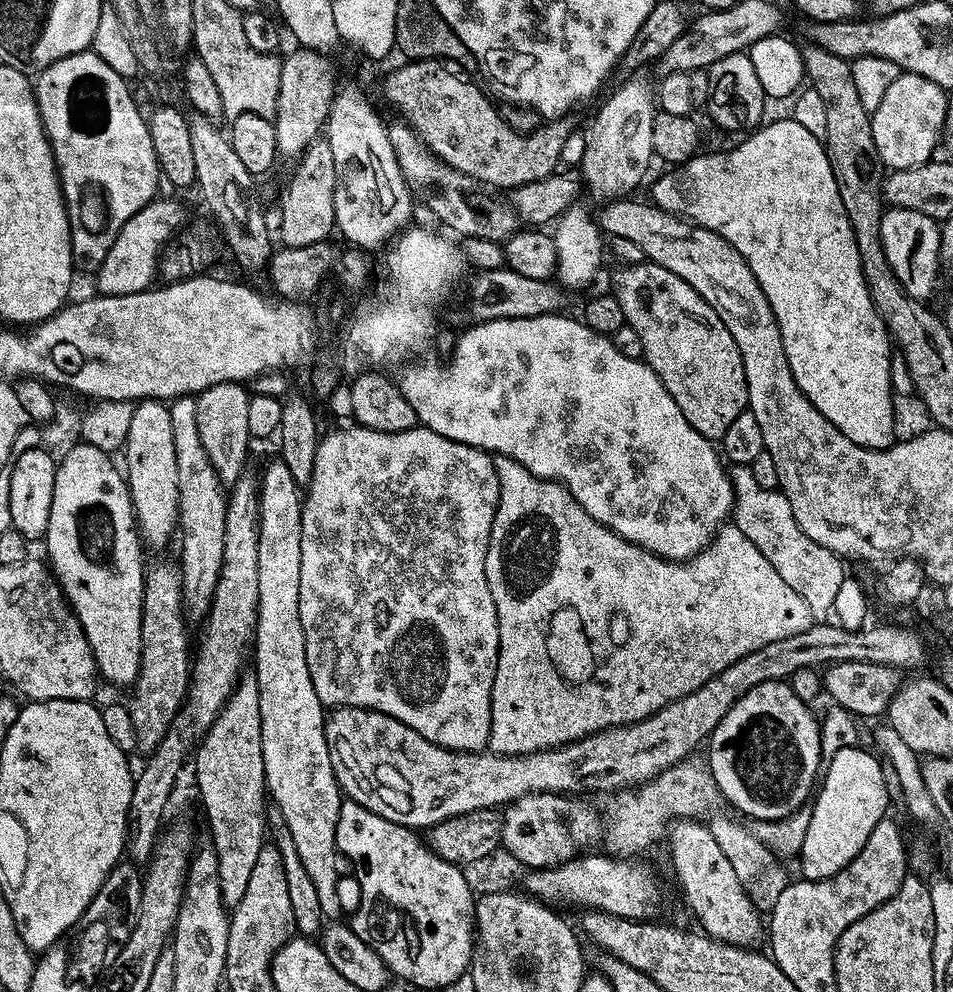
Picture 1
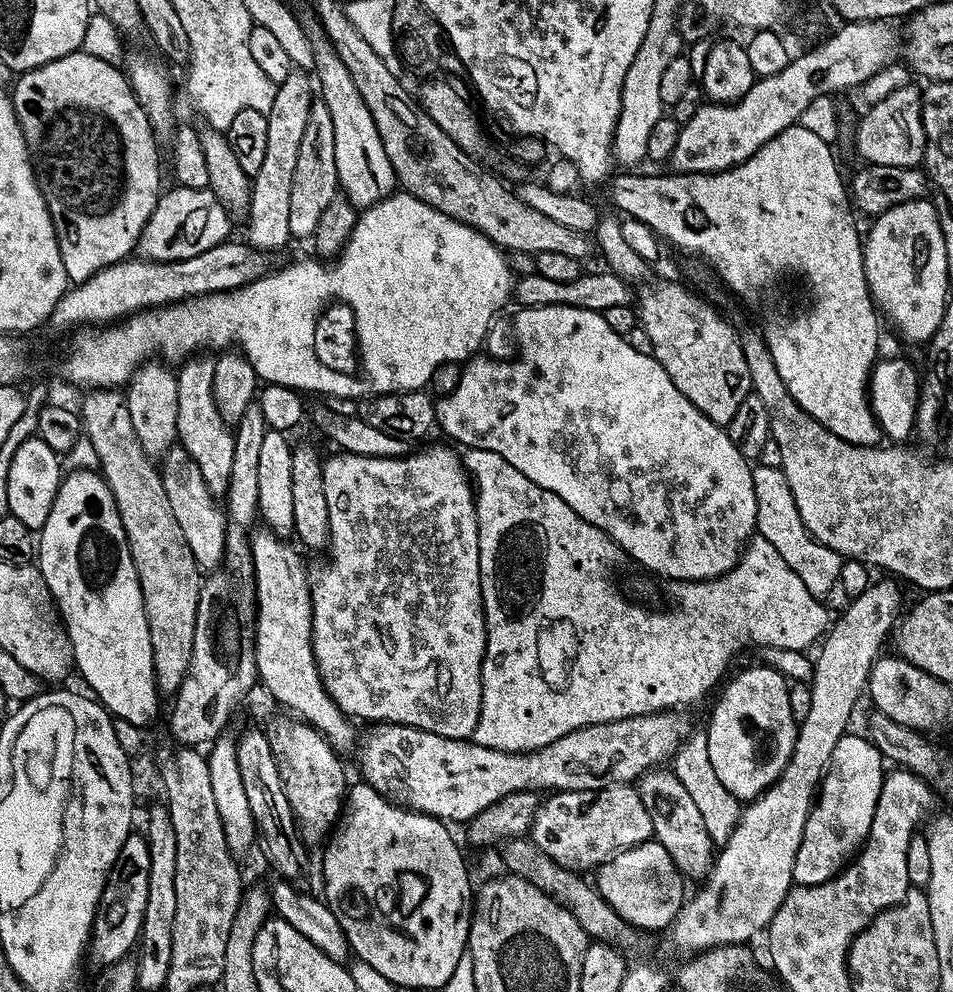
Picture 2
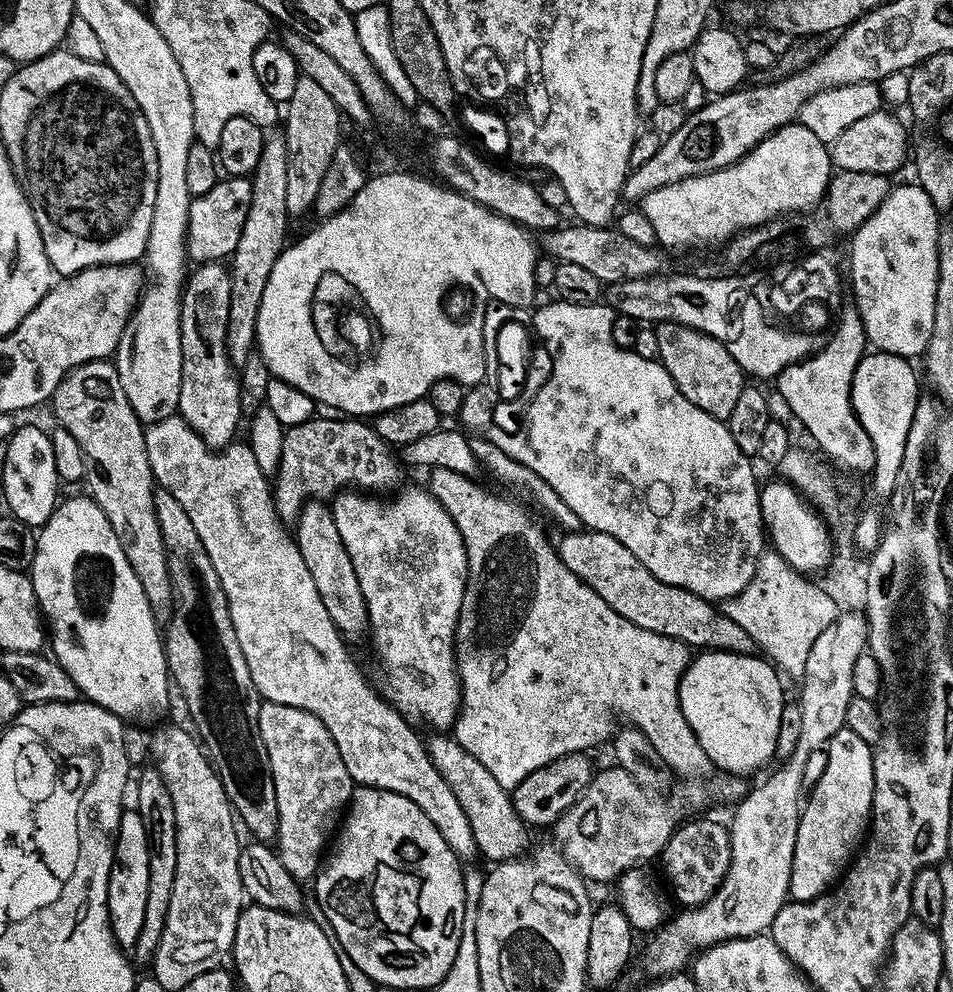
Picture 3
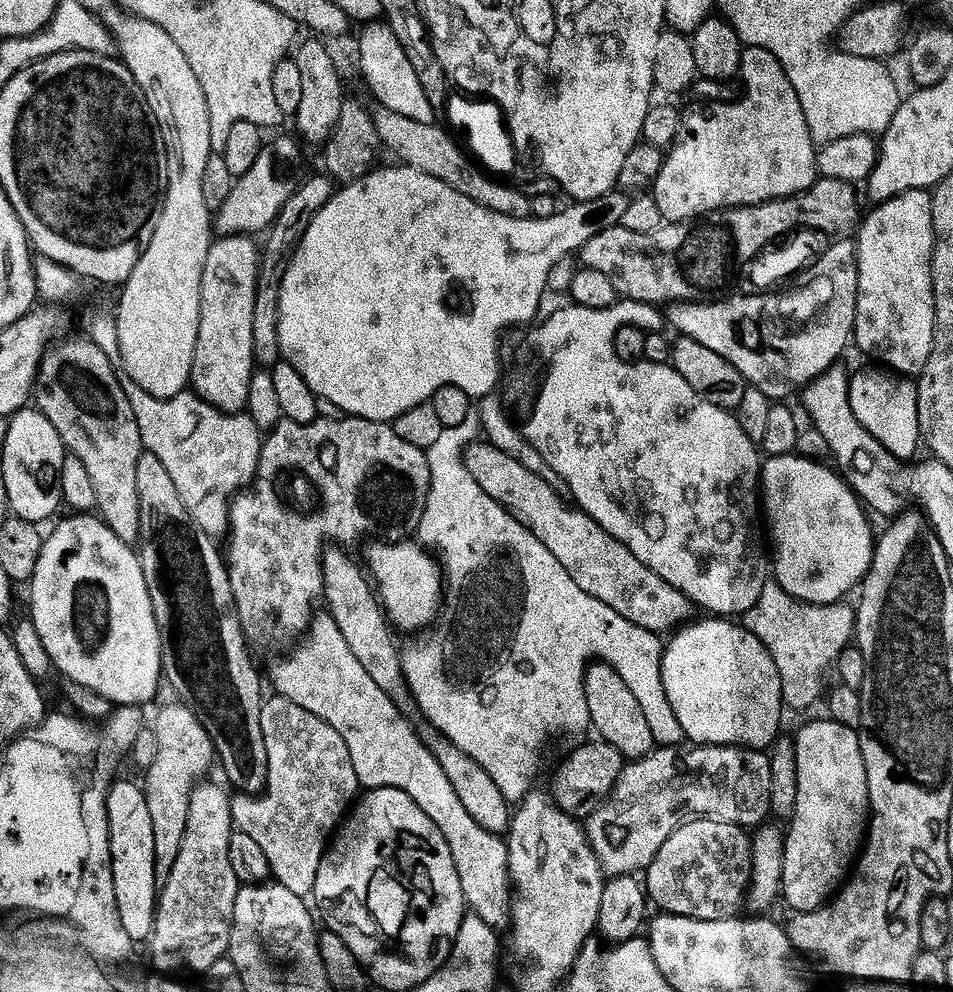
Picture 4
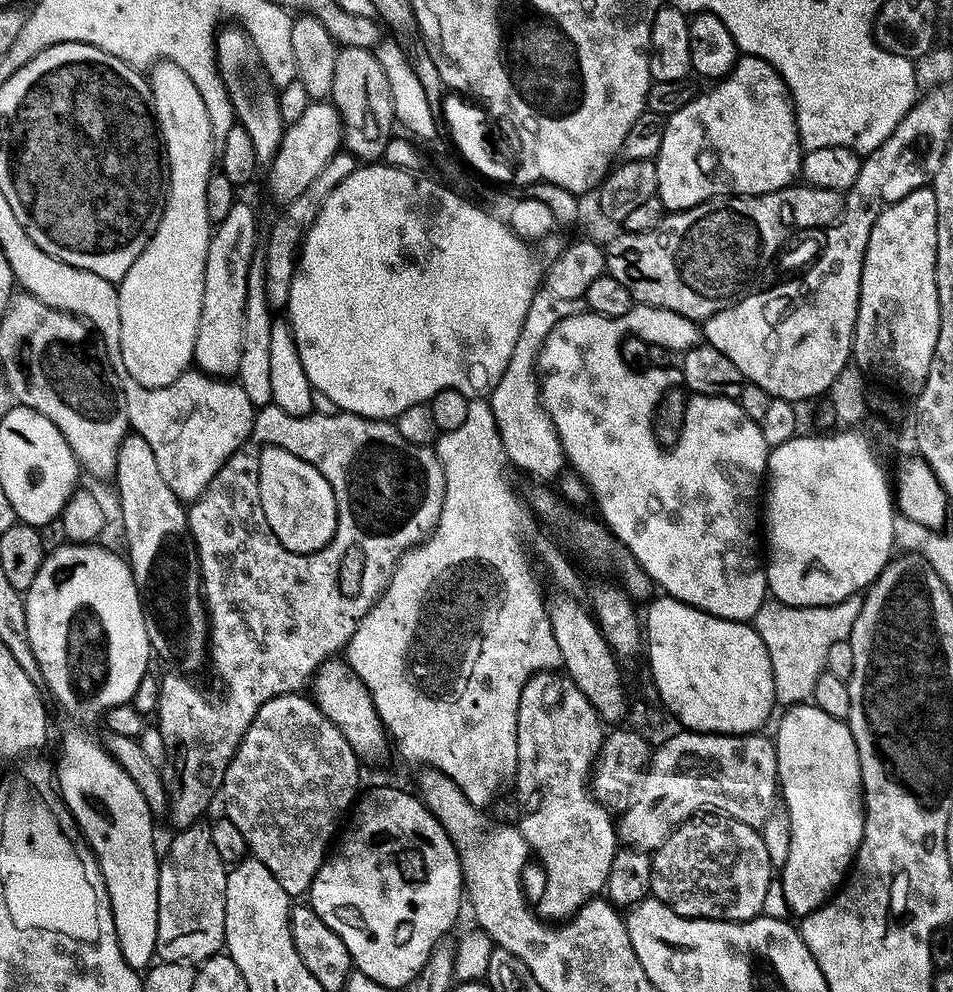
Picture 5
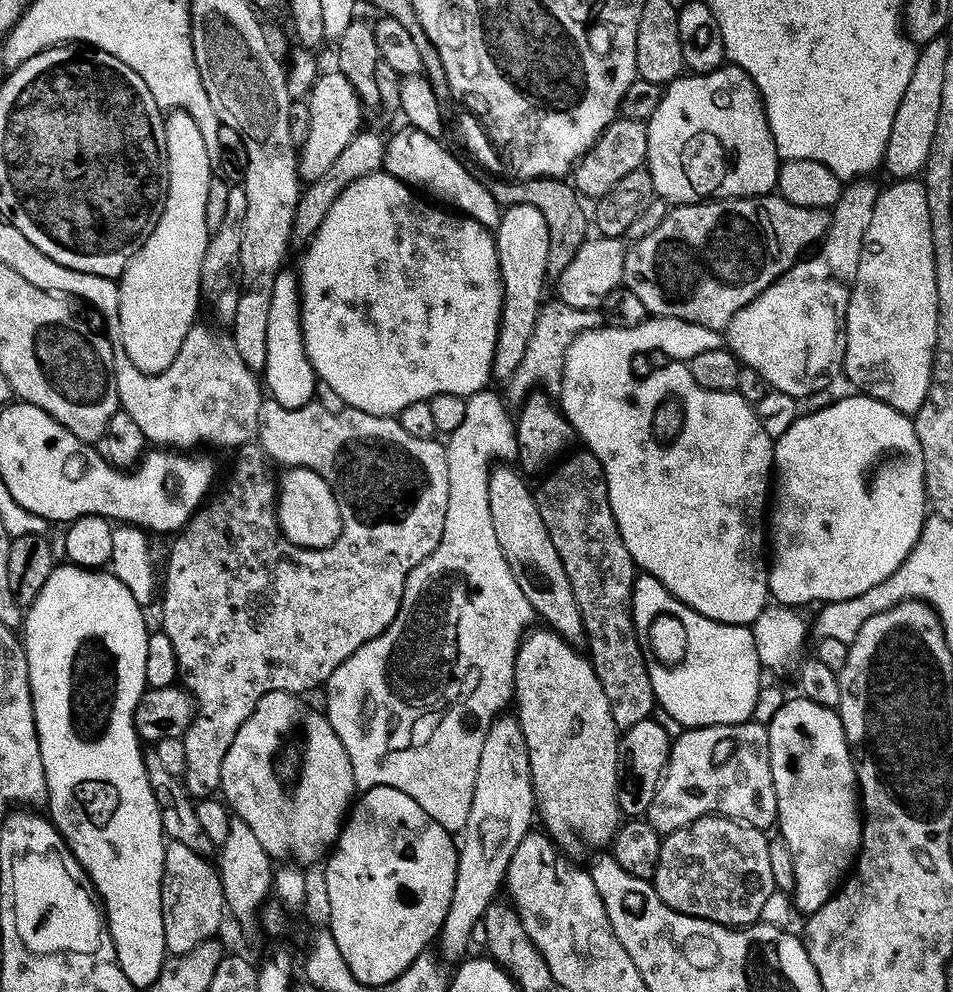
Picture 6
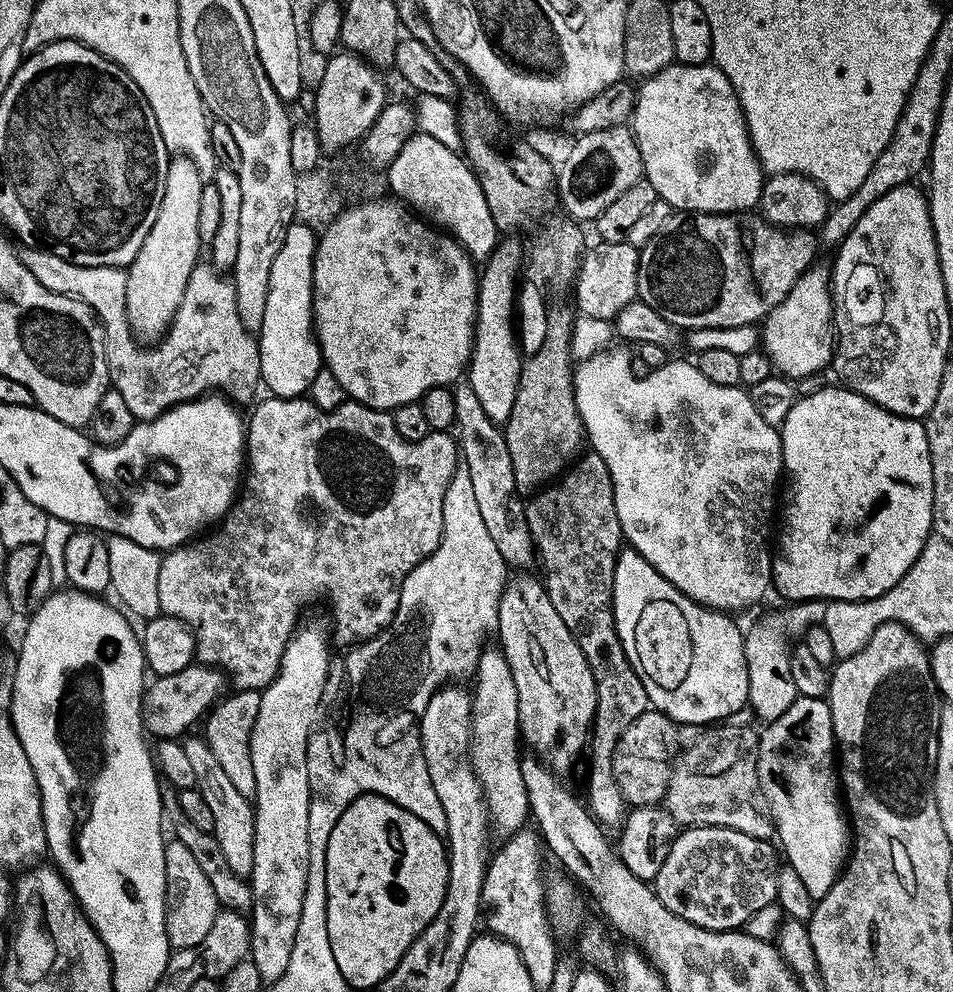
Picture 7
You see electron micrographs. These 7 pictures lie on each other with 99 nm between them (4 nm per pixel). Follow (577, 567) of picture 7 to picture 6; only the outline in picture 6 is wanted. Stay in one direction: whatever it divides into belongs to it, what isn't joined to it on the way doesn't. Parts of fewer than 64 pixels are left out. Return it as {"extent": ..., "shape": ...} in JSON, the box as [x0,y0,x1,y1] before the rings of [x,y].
{"extent":[535,451,656,725],"shape":[[[579,451],[569,460],[561,459],[556,465],[561,464],[541,482],[540,489],[535,489],[536,505],[538,514],[542,514],[542,522],[546,522],[546,534],[550,534],[550,542],[554,542],[558,558],[562,558],[562,566],[566,566],[566,578],[570,578],[570,590],[574,590],[574,602],[578,602],[578,610],[582,614],[584,640],[588,644],[586,652],[602,682],[602,690],[606,690],[606,698],[614,705],[617,717],[622,718],[625,725],[637,724],[639,720],[653,715],[652,708],[656,704],[644,651],[640,648],[640,639],[632,621],[632,582],[638,575],[638,569],[632,562],[630,550],[626,550],[622,542],[618,522],[610,510],[602,466],[593,452]]]}

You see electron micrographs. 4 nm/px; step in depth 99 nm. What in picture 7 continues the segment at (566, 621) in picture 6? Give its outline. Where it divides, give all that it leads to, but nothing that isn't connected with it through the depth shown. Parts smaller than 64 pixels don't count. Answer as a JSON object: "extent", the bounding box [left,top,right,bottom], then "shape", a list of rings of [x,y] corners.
{"extent":[453,382,537,570],"shape":[[[466,382],[455,385],[453,391],[455,431],[460,431],[458,444],[462,449],[462,462],[470,474],[470,482],[474,482],[474,499],[478,501],[478,511],[482,513],[482,522],[486,522],[486,531],[494,538],[494,546],[498,546],[498,554],[502,554],[504,563],[524,570],[528,563],[537,559],[536,545],[532,543],[532,535],[524,513],[525,501],[520,500],[514,469],[511,465],[510,451],[507,450],[507,438],[498,425],[482,410],[482,402],[478,402],[478,394]]]}

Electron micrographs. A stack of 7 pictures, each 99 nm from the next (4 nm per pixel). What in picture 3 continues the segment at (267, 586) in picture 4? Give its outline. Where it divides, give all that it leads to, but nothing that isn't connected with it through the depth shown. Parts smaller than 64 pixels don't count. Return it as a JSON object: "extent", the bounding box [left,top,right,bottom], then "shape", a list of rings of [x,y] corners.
{"extent":[274,418,402,521],"shape":[[[317,418],[307,420],[284,433],[282,458],[274,473],[276,514],[281,521],[295,521],[310,498],[332,498],[341,490],[348,490],[353,486],[360,490],[371,490],[376,494],[383,493],[380,492],[383,488],[395,489],[401,483],[400,468],[402,469],[402,464],[393,445],[386,443],[371,423],[360,418],[349,418],[344,421],[324,421]]]}

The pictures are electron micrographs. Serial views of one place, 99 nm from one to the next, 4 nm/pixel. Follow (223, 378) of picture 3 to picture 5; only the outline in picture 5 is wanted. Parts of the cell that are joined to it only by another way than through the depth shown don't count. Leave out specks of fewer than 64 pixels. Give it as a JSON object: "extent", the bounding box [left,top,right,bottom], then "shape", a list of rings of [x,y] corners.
{"extent":[192,202,258,378],"shape":[[[236,202],[230,206],[230,212],[226,218],[222,219],[222,222],[215,225],[212,233],[212,239],[208,242],[208,253],[206,254],[206,274],[204,275],[204,293],[202,294],[202,314],[198,318],[198,330],[196,331],[196,337],[194,338],[194,350],[192,351],[192,358],[195,367],[199,371],[206,372],[210,376],[217,378],[232,378],[236,376],[238,370],[238,362],[242,358],[242,322],[244,321],[244,311],[246,310],[246,286],[248,285],[248,268],[253,262],[254,251],[258,248],[258,240],[256,244],[256,212],[248,204],[242,204],[242,202]]]}

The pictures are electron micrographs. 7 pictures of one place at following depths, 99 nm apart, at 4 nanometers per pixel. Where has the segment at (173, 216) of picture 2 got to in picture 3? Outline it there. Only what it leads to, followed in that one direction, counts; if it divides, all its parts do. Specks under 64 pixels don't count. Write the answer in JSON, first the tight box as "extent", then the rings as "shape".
{"extent":[187,176,252,262],"shape":[[[247,176],[220,178],[212,189],[197,195],[188,211],[187,259],[196,260],[192,262],[220,262],[231,257],[238,246],[238,238],[242,238],[242,226],[246,226],[251,201],[252,181]]]}

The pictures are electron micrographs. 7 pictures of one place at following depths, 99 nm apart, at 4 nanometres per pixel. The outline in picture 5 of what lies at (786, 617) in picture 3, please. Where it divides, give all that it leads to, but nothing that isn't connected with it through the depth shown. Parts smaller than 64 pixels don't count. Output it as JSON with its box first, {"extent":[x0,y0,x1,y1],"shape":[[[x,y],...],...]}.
{"extent":[754,595,863,706],"shape":[[[854,595],[848,600],[819,608],[795,608],[781,604],[775,598],[761,606],[754,617],[754,627],[762,642],[766,642],[766,650],[770,654],[777,705],[791,706],[811,701],[814,682],[818,682],[820,675],[826,671],[824,663],[826,654],[830,654],[830,646],[848,639],[854,618],[858,618],[863,605],[863,599]]]}

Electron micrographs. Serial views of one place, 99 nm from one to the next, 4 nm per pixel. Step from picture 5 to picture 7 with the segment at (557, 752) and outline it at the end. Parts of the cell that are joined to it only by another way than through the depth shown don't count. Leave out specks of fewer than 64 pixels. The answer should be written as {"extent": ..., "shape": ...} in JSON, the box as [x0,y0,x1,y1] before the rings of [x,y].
{"extent":[497,570,596,756],"shape":[[[520,570],[515,574],[507,577],[504,592],[500,596],[500,610],[497,622],[498,633],[500,632],[500,641],[498,647],[504,656],[510,662],[510,674],[514,674],[514,686],[518,686],[518,710],[520,711],[520,722],[522,725],[523,735],[542,752],[561,752],[564,756],[576,756],[580,751],[587,749],[590,744],[590,733],[593,731],[596,722],[596,683],[594,682],[594,674],[590,670],[590,666],[586,662],[586,654],[582,654],[582,646],[578,646],[578,642],[574,642],[574,634],[570,634],[570,630],[566,630],[566,622],[562,622],[558,610],[554,610],[554,606],[548,597],[548,589],[544,587],[539,579],[535,580],[531,576],[531,571]]]}

